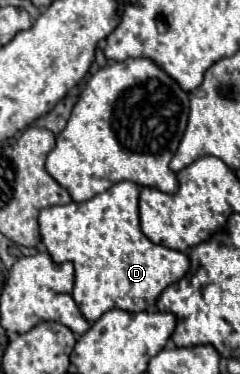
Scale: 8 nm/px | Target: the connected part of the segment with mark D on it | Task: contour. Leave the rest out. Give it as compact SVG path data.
M118 182L86 202L50 206L40 212L40 234L48 254L54 262L72 262L76 268L72 296L88 322L96 322L114 308L126 312L154 308L162 290L184 278L190 268L184 252L158 246L142 234L138 200L138 184Z

